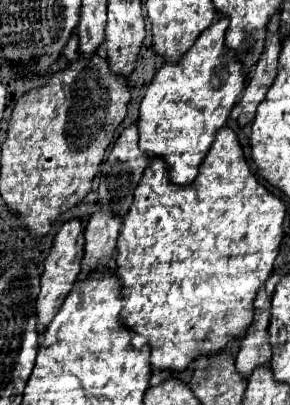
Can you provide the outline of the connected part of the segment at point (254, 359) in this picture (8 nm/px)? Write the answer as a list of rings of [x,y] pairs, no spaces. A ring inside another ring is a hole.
[[[262,287],[258,291],[258,297],[254,301],[256,307],[256,315],[254,315],[254,323],[252,329],[246,331],[246,335],[242,337],[240,343],[240,351],[236,355],[236,369],[248,377],[254,367],[268,363],[270,355],[272,355],[272,347],[270,347],[270,335],[268,335],[268,323],[270,323],[270,301],[272,297],[266,293],[266,289]]]

